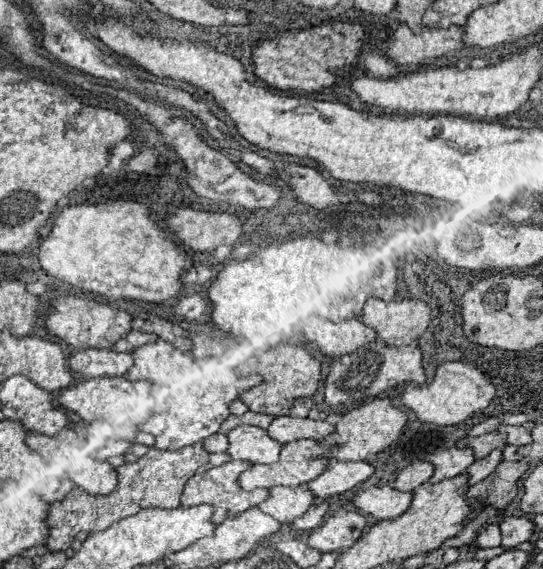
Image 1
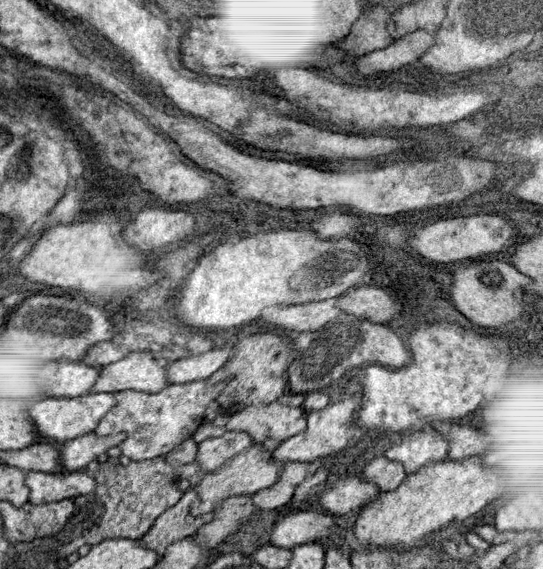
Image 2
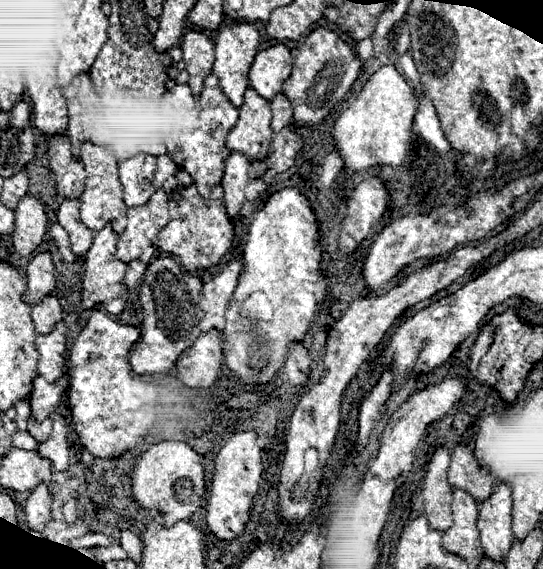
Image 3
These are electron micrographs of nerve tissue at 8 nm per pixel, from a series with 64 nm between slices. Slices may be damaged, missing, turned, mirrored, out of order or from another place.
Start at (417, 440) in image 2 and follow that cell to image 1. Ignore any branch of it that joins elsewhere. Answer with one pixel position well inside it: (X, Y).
(451, 463)

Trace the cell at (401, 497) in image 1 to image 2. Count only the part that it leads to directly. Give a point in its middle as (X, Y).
(347, 494)

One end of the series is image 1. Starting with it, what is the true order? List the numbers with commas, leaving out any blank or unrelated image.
1, 3, 2

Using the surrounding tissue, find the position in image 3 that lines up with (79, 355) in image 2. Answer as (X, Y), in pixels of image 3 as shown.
(287, 87)

